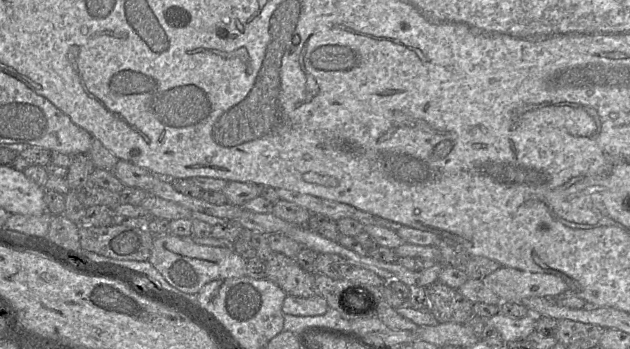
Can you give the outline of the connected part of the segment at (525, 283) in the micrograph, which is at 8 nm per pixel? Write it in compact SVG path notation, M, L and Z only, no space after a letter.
M501 266L481 279L502 302L521 303L525 298L554 298L568 289L560 277Z

